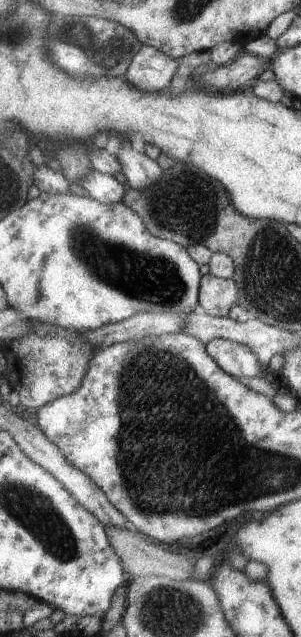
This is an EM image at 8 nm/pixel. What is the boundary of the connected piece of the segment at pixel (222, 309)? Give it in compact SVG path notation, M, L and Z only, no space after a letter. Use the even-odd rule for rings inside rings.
M208 273L200 285L200 310L212 316L227 317L233 305L239 301L239 289L235 281L215 277Z

